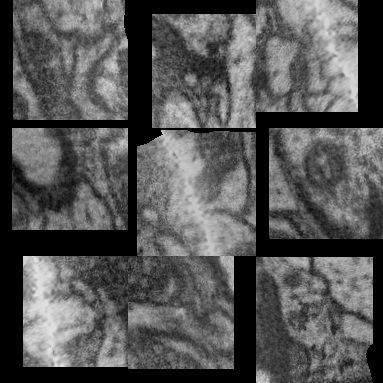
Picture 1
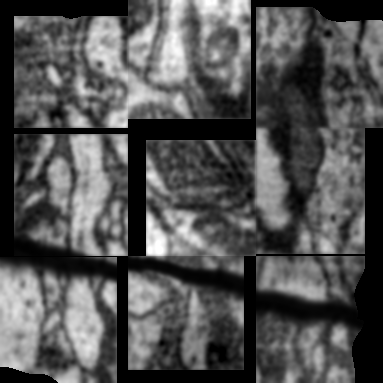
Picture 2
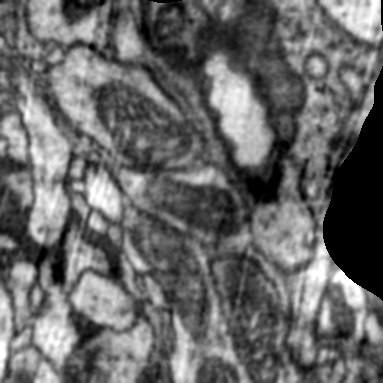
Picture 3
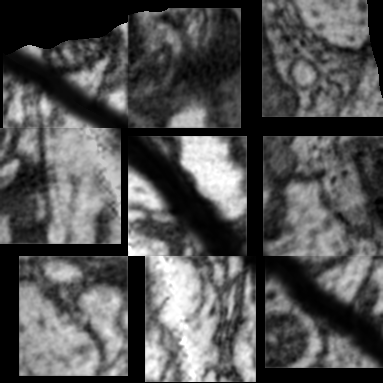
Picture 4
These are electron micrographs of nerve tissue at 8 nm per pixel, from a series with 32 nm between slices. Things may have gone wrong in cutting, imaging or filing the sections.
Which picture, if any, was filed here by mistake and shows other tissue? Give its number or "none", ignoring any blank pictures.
none

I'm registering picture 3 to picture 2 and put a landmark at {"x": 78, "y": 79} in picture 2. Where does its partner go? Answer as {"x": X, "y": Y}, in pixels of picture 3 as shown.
{"x": 18, "y": 41}

